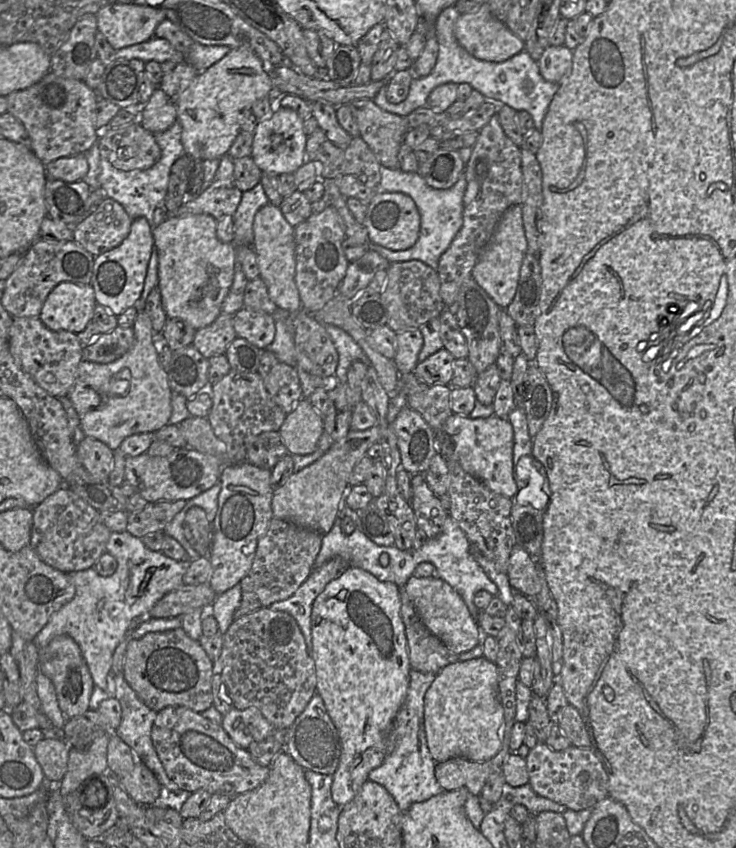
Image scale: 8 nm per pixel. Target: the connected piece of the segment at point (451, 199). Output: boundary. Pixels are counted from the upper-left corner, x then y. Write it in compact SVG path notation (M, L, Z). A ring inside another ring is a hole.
M381 166L381 181L378 192L399 192L408 195L415 202L421 217L420 234L415 245L407 250L393 251L370 242L369 249L376 251L391 264L411 260L421 261L435 271L442 254L449 248L463 224L463 198L467 188L464 172L457 183L449 189L430 187L418 172L404 172Z

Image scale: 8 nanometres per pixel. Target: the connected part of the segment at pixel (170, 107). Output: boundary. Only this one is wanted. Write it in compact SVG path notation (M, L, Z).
M156 87L148 102L141 107L139 123L151 133L169 129L177 121L175 103Z

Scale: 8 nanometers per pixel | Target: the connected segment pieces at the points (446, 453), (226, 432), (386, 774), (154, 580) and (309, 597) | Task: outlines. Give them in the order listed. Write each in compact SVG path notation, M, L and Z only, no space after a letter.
M453 413L443 426L435 431L435 442L436 453L446 460L456 460L466 473L481 481L491 491L510 499L517 493L517 484L513 475L514 432L508 419L501 419L494 415L488 418L471 419L469 416Z
M230 370L221 380L210 385L212 408L207 416L215 435L225 443L227 464L246 461L247 448L255 438L268 431L278 431L287 414L266 390L258 372Z
M410 670L407 694L388 735L385 759L368 776L370 781L382 785L390 793L402 812L406 812L413 803L426 801L445 791L436 780L436 761L428 749L424 730L424 695L434 681L435 675Z
M127 531L112 532L106 545L106 552L116 558L118 562L116 571L108 577L99 575L94 567L67 573L75 585L76 593L68 603L51 615L34 641L39 649L43 649L56 636L69 635L72 637L80 647L94 686L105 693L106 697L112 697L110 681L115 649L130 631L133 631L143 622L143 620L138 619L139 617L149 616L150 610L163 596L184 584L183 576L189 568L191 560L176 561L164 555L161 551L152 551L146 547L141 538L133 536Z
M333 557L321 567L314 568L289 598L276 601L269 606L272 610L290 614L296 620L303 633L310 656L312 652L311 613L313 602L326 585L339 577L347 567L347 563L341 557Z

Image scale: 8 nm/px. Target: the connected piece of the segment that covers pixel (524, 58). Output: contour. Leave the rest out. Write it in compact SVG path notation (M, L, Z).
M454 6L441 11L435 22L435 34L439 44L436 65L431 73L425 77L413 77L407 98L399 103L392 104L386 98L384 86L373 101L382 110L406 117L414 110L427 106L431 92L438 86L446 83L467 83L473 89L483 94L487 101L496 104L506 104L516 111L527 111L531 114L535 128L541 131L548 107L557 93L560 84L546 81L540 74L538 62L533 60L524 49L512 58L501 62L487 62L479 60L469 54L457 41L454 27L460 13Z

